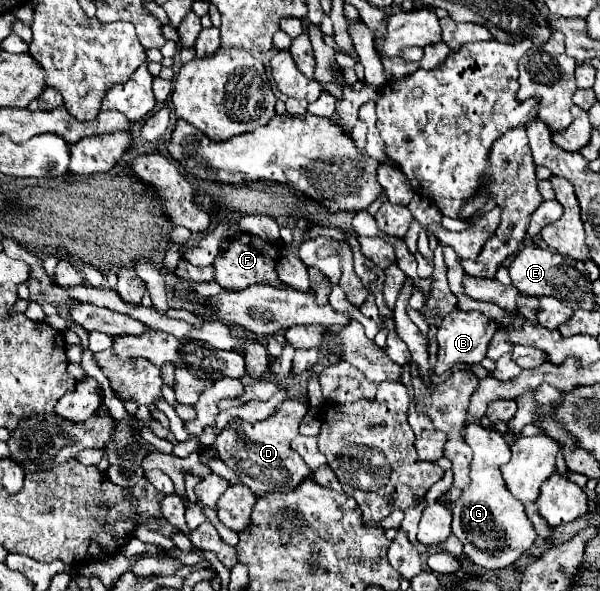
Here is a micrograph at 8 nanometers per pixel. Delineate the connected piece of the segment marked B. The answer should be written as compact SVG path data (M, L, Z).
M449 312L437 332L437 342L439 342L439 352L437 352L437 362L433 372L443 374L451 370L455 364L477 364L485 358L489 340L497 332L495 322L489 316L483 316L481 312Z

